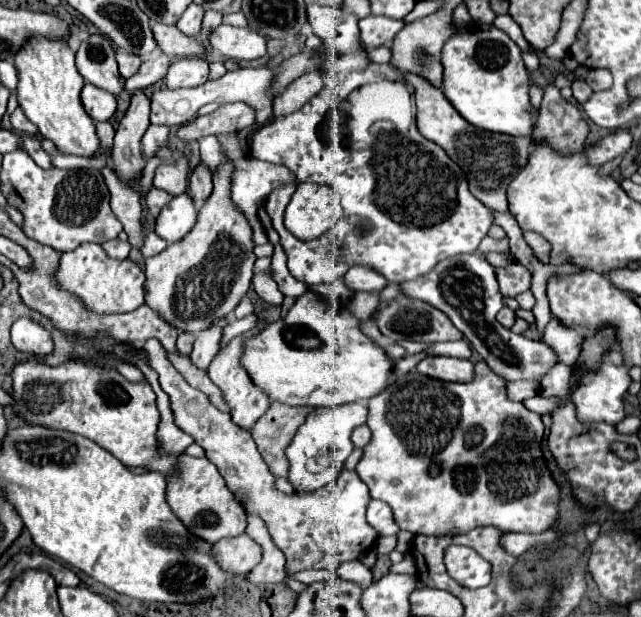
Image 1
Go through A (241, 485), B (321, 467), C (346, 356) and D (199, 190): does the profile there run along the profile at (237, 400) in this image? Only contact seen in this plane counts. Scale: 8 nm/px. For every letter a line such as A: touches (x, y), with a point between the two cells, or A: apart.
A: touches (237, 423)
B: apart
C: touches (244, 366)
D: apart

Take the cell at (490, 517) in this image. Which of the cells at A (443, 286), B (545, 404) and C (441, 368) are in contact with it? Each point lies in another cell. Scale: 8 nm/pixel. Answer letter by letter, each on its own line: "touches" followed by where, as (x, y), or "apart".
A: touches (495, 371)
B: touches (530, 409)
C: touches (447, 381)

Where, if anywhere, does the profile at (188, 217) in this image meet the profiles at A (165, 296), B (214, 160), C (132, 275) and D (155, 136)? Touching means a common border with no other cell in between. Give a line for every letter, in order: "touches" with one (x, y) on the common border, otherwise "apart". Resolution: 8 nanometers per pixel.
A: touches (190, 230)
B: apart
C: apart
D: apart

